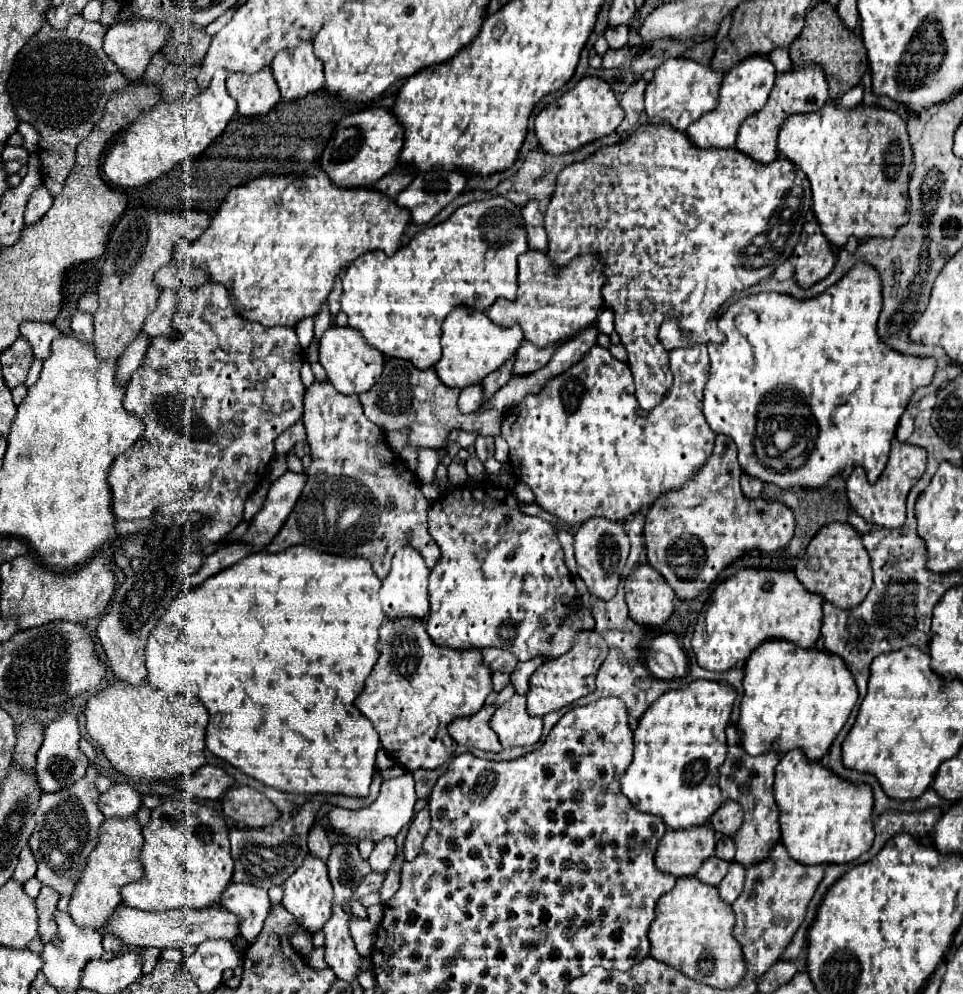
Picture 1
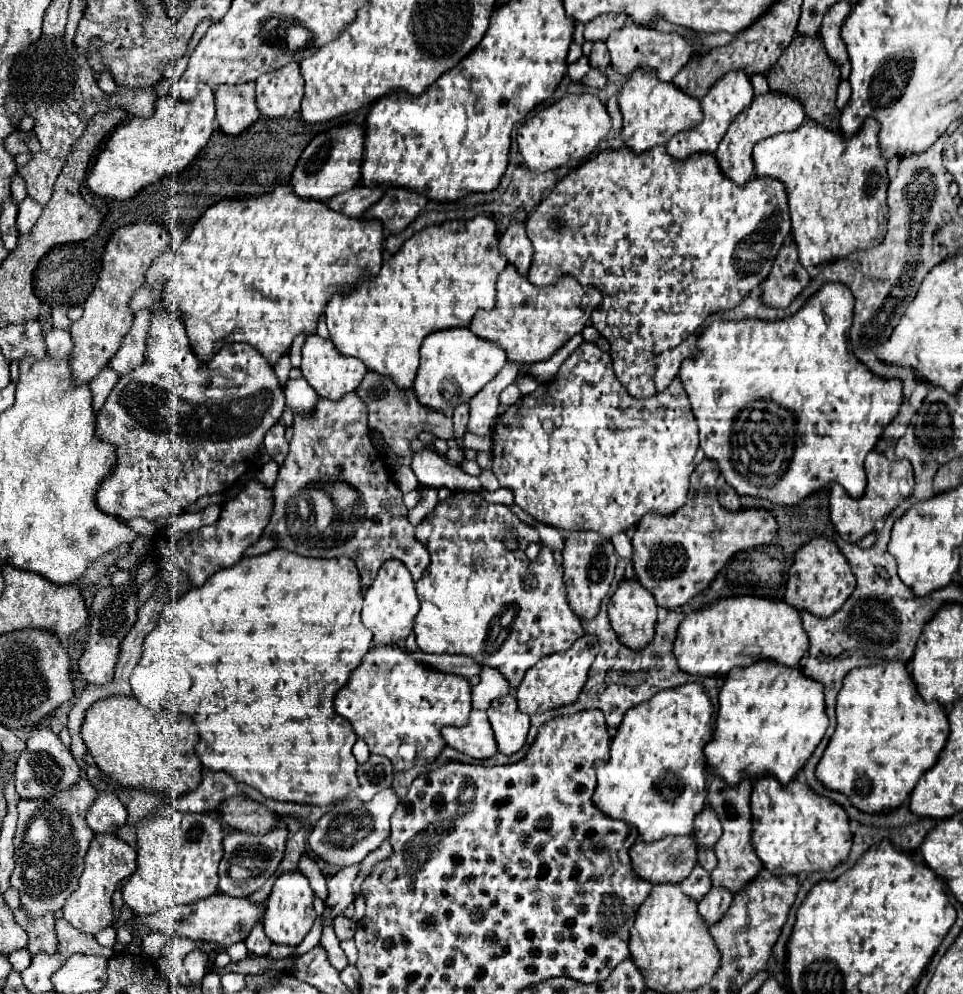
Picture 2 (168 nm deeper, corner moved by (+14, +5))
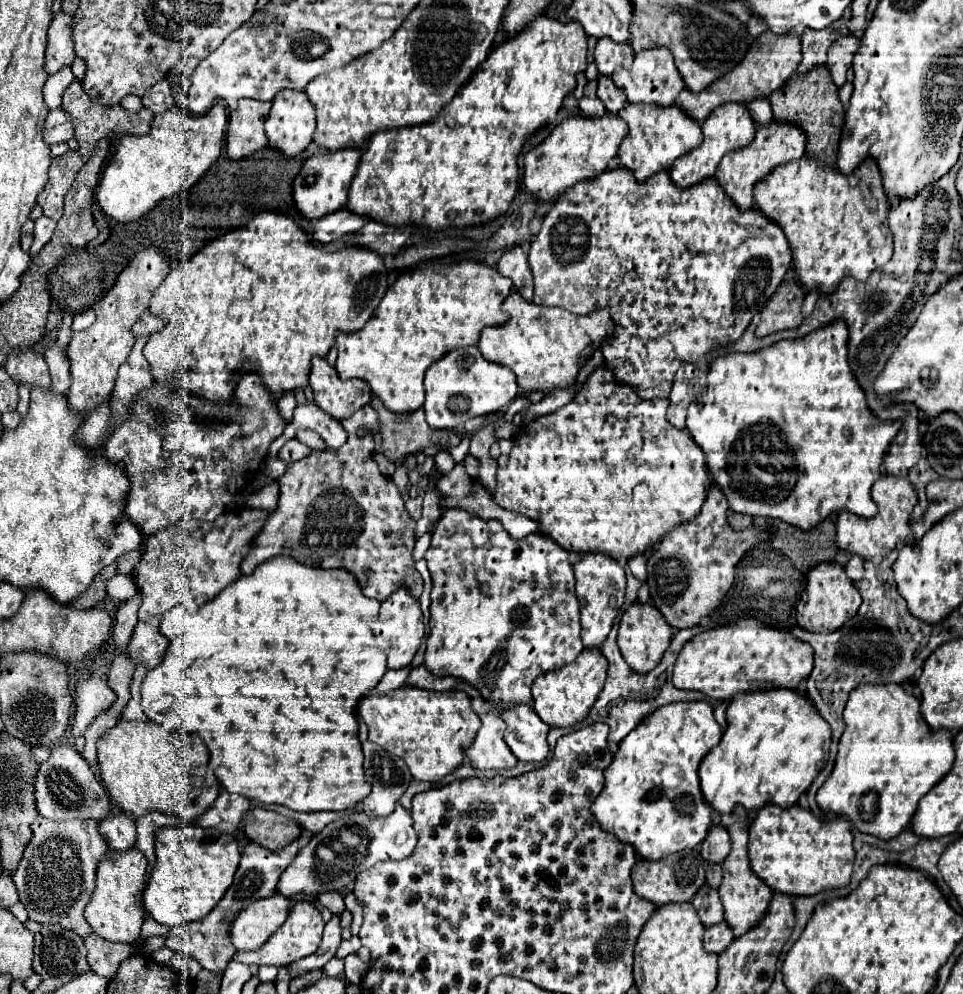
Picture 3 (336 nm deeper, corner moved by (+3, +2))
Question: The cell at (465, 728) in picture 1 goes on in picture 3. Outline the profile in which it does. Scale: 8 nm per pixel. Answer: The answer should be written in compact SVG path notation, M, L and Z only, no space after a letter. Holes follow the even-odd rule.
M487 712L481 716L483 726L479 728L473 744L465 748L465 756L469 758L471 766L481 770L501 770L511 768L517 764L517 758L509 750L503 740L505 722L497 712Z

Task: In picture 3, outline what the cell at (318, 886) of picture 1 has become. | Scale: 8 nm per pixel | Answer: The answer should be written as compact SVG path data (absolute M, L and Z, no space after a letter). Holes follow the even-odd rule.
M297 900L291 904L289 908L289 918L283 922L283 926L269 938L269 942L265 942L259 950L255 952L235 952L233 960L241 962L241 964L271 964L271 966L283 966L283 964L291 964L299 958L305 958L309 954L313 954L321 942L321 934L323 934L325 922L321 918L321 912L317 910L315 902L309 900Z

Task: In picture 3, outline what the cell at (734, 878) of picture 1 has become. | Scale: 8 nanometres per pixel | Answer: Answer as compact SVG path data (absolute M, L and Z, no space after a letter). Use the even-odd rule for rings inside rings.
M725 920L719 922L717 926L709 926L705 928L705 950L709 952L723 952L733 940L733 930L729 930L729 926L725 926Z

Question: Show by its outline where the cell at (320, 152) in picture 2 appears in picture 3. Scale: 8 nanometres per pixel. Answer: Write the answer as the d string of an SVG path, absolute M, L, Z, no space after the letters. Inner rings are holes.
M345 148L345 150L307 158L301 172L297 174L297 178L293 182L293 196L295 196L295 204L297 204L299 212L307 218L321 218L325 214L331 214L331 212L343 208L347 204L351 180L361 162L361 154L363 152L359 148Z

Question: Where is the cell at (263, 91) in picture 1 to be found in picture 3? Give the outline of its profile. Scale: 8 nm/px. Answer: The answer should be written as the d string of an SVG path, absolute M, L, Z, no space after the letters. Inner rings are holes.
M241 98L239 108L229 114L227 126L227 154L233 160L245 158L263 148L267 138L263 122L269 114L271 102L257 102L253 98Z

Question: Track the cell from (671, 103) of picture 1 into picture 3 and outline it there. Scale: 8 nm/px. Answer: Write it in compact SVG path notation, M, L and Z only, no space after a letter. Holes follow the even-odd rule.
M625 102L625 110L621 110L619 116L629 126L629 132L619 148L621 166L633 170L639 182L661 170L671 168L679 156L701 146L703 140L701 124L689 118L685 110L679 110L679 106L665 106L665 110L661 110L661 106L641 106L641 104L633 106L631 102Z

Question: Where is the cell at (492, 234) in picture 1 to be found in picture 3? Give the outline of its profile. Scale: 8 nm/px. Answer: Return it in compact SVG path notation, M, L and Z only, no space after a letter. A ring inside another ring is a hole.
M475 258L451 262L451 274L445 274L443 268L441 270L415 268L405 274L399 274L395 284L387 290L381 304L373 312L373 318L369 318L369 322L361 330L341 332L337 336L339 358L335 362L335 368L341 378L367 380L371 392L379 396L389 410L397 414L413 412L423 406L425 370L449 350L477 344L479 334L485 326L505 322L507 316L501 314L501 304L511 294L511 290L513 290L513 282L509 282L509 278L497 274L495 266L489 266L483 260L475 260Z

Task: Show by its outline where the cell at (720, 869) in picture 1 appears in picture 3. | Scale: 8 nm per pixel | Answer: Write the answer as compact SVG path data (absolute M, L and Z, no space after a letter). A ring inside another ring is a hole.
M705 884L695 894L695 898L693 898L691 904L699 912L699 918L701 918L701 922L705 926L713 926L713 924L717 924L717 922L723 920L723 906L721 906L721 900L719 900L719 892L713 890L711 886Z

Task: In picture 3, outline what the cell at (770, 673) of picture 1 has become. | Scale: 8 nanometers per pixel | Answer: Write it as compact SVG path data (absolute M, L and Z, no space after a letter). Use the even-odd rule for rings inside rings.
M757 690L737 694L727 708L727 728L721 742L701 760L699 778L705 800L721 814L731 814L735 804L747 810L757 810L767 802L789 808L811 786L815 776L825 764L831 744L831 730L825 718L813 710L809 698L797 690Z

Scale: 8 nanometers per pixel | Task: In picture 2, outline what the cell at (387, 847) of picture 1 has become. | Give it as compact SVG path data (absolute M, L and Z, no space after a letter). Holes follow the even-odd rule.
M358 865L346 867L346 871L338 871L332 877L332 881L328 881L328 899L324 901L324 905L330 907L332 921L354 901L352 883L356 879L356 873L358 873Z

